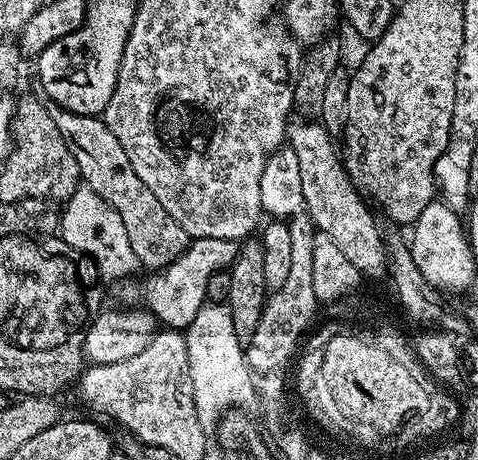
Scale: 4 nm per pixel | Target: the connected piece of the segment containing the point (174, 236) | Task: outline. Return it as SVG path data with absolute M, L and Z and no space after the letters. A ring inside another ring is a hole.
M92 115L89 121L82 121L82 125L78 125L78 133L74 133L74 129L66 129L62 121L57 121L56 127L60 127L64 139L70 142L81 180L102 194L114 206L120 219L124 219L124 231L128 231L128 243L132 243L132 251L139 266L146 268L147 265L150 269L158 269L154 271L162 271L173 264L188 244L184 227L180 227L180 223L176 223L176 219L172 219L172 215L160 207L160 199L156 199L140 175L136 175L128 155L124 155L124 147L120 147L116 135L112 135L105 120Z

